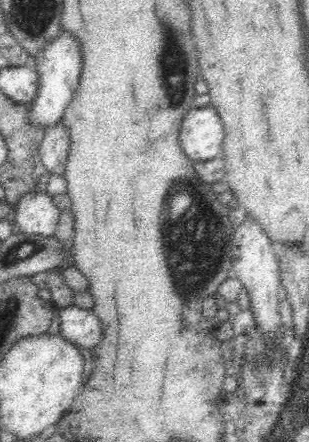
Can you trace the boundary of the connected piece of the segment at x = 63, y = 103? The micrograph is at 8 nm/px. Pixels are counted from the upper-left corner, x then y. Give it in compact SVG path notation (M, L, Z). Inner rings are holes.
M61 29L59 35L37 54L32 65L37 69L39 87L36 90L36 96L29 103L28 121L30 125L46 130L62 120L66 107L78 88L82 68L81 58L78 39L64 29Z

